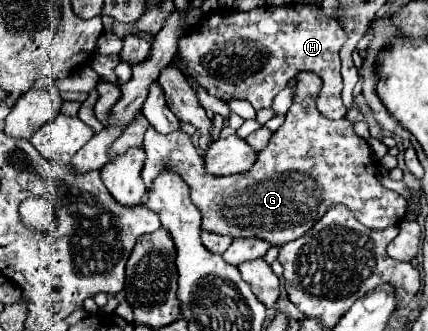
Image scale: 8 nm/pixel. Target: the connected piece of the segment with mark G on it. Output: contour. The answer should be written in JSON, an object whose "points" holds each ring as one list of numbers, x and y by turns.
{"points":[[299,72,295,80,297,80,295,96,289,112,285,114,285,122,281,124,277,132,273,132,271,136,273,142,267,144,257,154,253,168,241,174,223,176,223,178,209,176,203,170,203,156,195,152,189,134,185,134,183,130,171,132,171,134,159,134,155,128,149,128,145,132,145,142,143,142,147,160,141,170,141,178,147,190,151,190,151,184,155,182,155,176,159,176,159,172,165,172,165,170,177,172,183,178,183,182,191,188,191,200,203,216,203,230,221,234,221,236,231,236,231,238,261,238,261,240,267,240,271,246,283,246,303,236,317,220,321,220,321,216,333,204,345,204,353,212,353,216,371,230,385,230,389,226,397,226,405,218,407,200,401,194,387,190,381,184,379,162,375,160,371,146,353,132,351,120,347,118,329,120,317,110,315,100,323,84,319,76,315,76,313,72]]}

